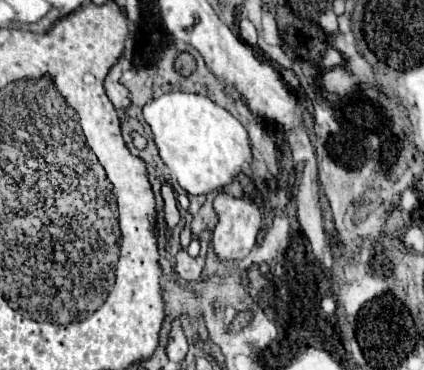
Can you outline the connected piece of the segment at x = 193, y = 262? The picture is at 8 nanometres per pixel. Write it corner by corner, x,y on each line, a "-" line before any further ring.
184,247
178,249
178,253
176,253
176,271
178,271
178,275
182,279
186,279
186,281
200,279
202,267
204,267
204,259
202,257
190,257
184,251

